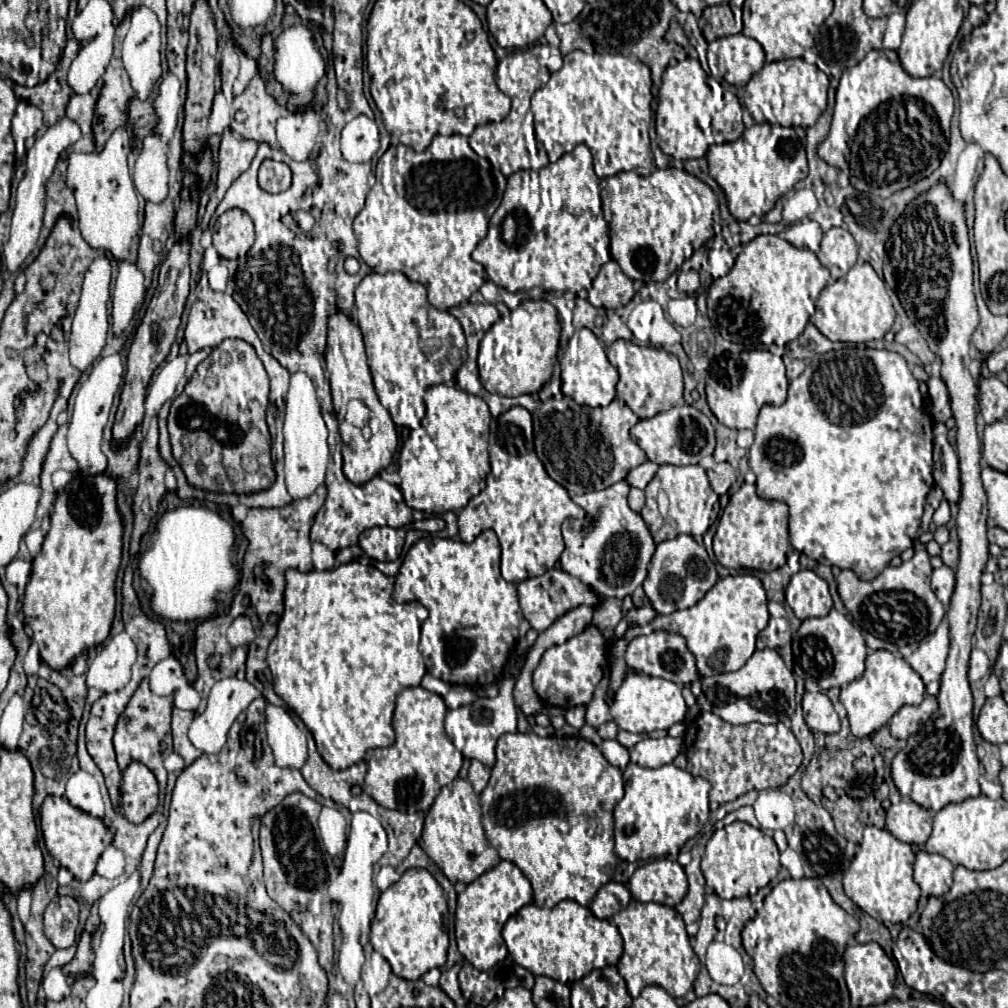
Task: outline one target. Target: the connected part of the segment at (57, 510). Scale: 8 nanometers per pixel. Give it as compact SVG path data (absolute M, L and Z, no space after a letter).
M107 474L75 476L63 494L57 496L51 514L51 528L41 552L33 558L31 580L23 596L23 622L31 628L41 660L51 670L63 670L75 662L83 650L91 650L109 636L115 614L115 578L121 564L123 524L117 510L117 484Z

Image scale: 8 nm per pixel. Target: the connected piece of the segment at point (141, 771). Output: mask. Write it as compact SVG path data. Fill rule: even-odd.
M131 762L121 780L121 806L129 822L141 824L159 804L157 780L151 770L139 762Z

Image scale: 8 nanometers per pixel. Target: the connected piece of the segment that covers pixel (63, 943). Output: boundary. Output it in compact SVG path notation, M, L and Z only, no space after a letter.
M59 896L45 908L45 936L55 948L69 948L75 942L79 904L71 896Z

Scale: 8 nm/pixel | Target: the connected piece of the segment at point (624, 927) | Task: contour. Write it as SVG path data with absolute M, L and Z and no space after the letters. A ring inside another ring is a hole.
M631 900L631 904L623 908L619 914L615 914L611 922L619 928L625 942L625 950L619 958L617 968L619 974L625 978L627 990L633 998L637 998L645 986L653 984L661 986L675 998L685 996L687 990L693 988L699 970L699 960L695 958L695 952L689 944L683 918L675 908L657 902L643 904Z

